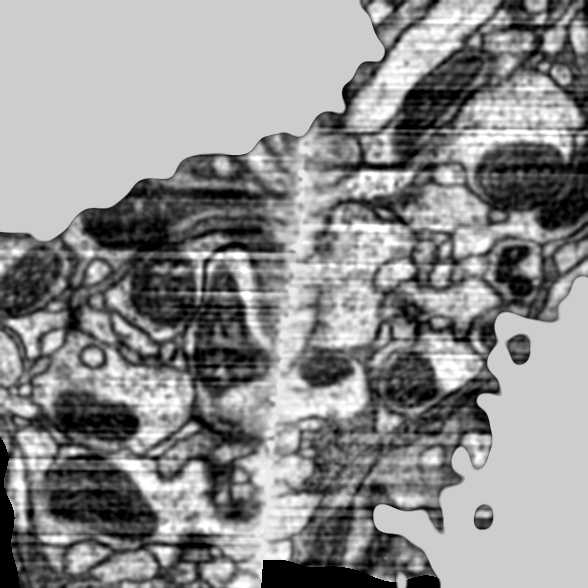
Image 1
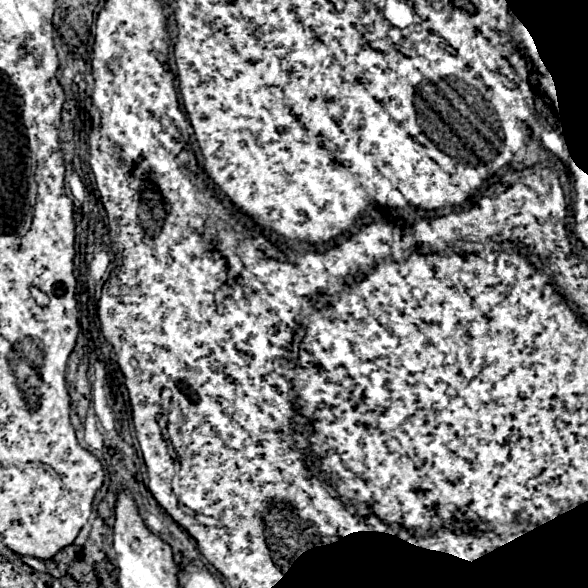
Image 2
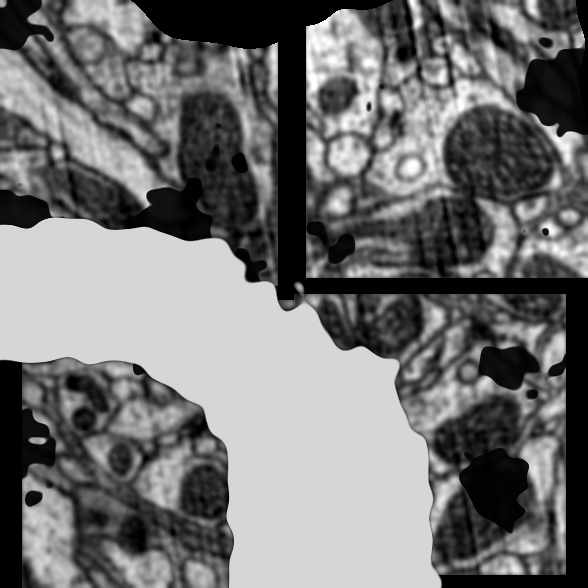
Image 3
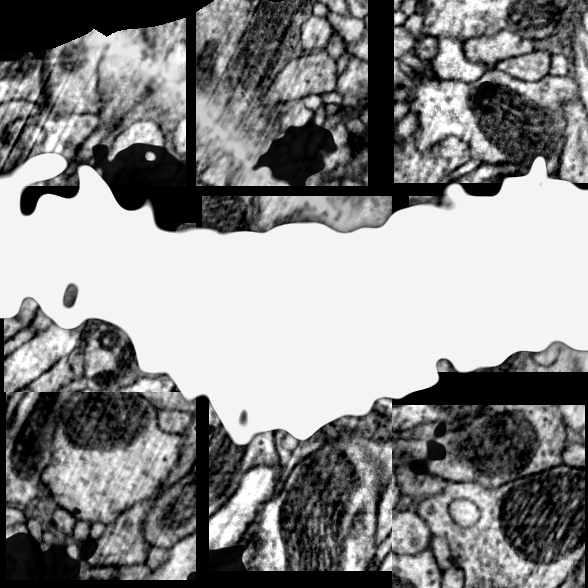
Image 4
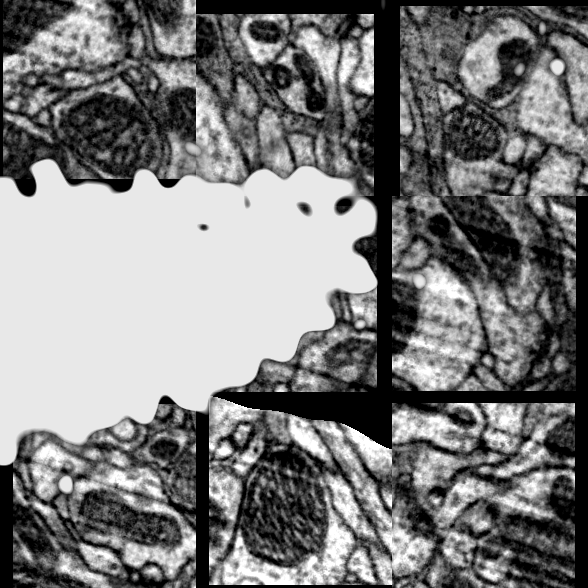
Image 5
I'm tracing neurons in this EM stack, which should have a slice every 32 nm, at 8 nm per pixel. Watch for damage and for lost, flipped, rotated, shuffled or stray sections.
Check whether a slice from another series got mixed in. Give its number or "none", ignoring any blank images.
2

